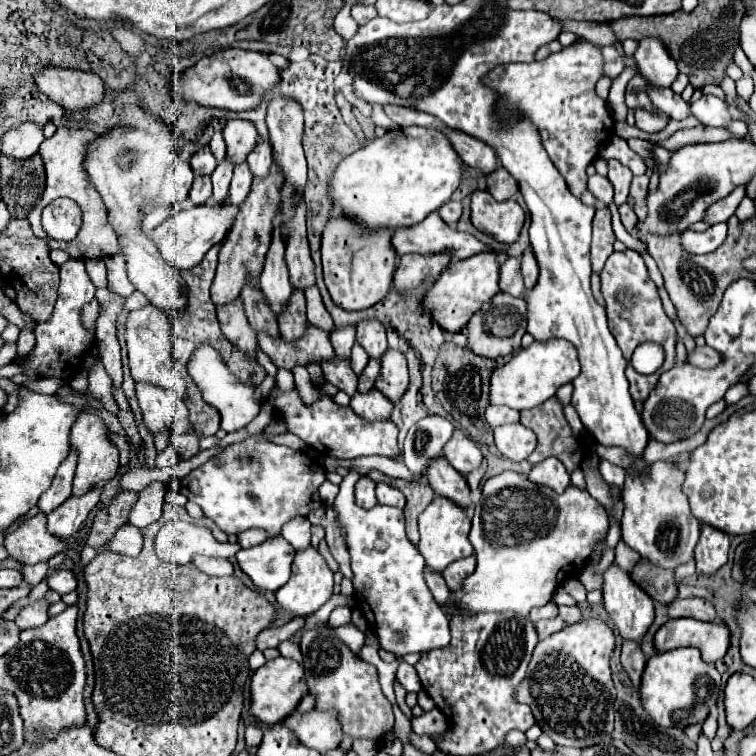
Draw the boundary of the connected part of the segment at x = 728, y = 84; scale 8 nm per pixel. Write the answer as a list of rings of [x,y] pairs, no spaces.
[[[725,76],[719,85],[725,93],[727,99],[726,102],[741,111],[735,100],[737,95],[735,81],[732,80],[729,76]]]

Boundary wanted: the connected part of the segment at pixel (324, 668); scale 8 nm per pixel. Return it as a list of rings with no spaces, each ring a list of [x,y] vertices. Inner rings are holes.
[[[319,626],[319,630],[305,630],[301,636],[301,652],[305,666],[305,680],[309,684],[309,692],[317,696],[319,710],[337,708],[339,720],[345,734],[359,738],[375,738],[383,736],[385,730],[393,726],[393,710],[389,700],[383,696],[377,670],[361,662],[345,642],[331,634],[331,626]]]

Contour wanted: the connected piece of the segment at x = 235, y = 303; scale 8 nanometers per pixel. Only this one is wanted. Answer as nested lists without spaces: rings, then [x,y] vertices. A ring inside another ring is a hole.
[[[237,296],[235,300],[231,300],[223,306],[217,306],[217,320],[219,320],[221,332],[227,336],[227,340],[231,340],[239,348],[243,348],[243,352],[255,354],[257,334],[245,316],[241,296]]]

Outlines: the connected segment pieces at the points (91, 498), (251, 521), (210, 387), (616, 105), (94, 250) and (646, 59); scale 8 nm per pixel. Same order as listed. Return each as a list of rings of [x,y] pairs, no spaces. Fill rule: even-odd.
[[[91,488],[91,492],[85,492],[83,496],[71,496],[67,502],[57,506],[55,512],[47,514],[49,520],[49,532],[67,540],[71,534],[75,534],[81,528],[81,522],[89,516],[89,512],[97,506],[101,496],[101,488]]]
[[[263,434],[245,442],[231,444],[223,454],[191,470],[181,480],[181,492],[199,504],[225,534],[239,534],[249,528],[265,528],[269,536],[279,536],[281,526],[293,516],[307,516],[311,508],[321,506],[319,486],[325,482],[325,470],[305,452],[277,446],[263,440]]]
[[[199,344],[195,348],[195,352],[191,354],[191,358],[187,362],[187,372],[193,378],[193,382],[197,384],[203,400],[207,400],[207,404],[219,412],[223,430],[235,432],[239,428],[245,428],[259,414],[261,404],[255,402],[255,398],[253,398],[257,386],[251,382],[243,382],[237,376],[233,376],[229,372],[229,368],[225,366],[219,350],[215,350],[211,344]]]
[[[625,68],[615,80],[613,80],[613,86],[611,86],[611,92],[609,92],[609,108],[611,108],[611,114],[617,122],[625,122],[627,120],[627,104],[625,104],[625,86],[627,82],[635,76],[635,70],[633,68]]]
[[[59,126],[57,132],[51,136],[51,138],[45,138],[41,142],[41,148],[39,148],[39,154],[45,162],[45,172],[47,172],[47,188],[43,192],[41,202],[31,210],[29,214],[29,224],[33,228],[33,234],[37,238],[47,238],[45,236],[45,230],[41,226],[41,210],[43,206],[49,205],[57,198],[65,196],[65,198],[71,198],[79,204],[81,212],[83,212],[83,226],[79,230],[79,234],[71,240],[71,242],[61,242],[61,240],[47,240],[49,242],[49,248],[59,248],[59,250],[65,250],[71,258],[77,258],[77,260],[85,260],[85,258],[107,258],[107,256],[113,256],[117,254],[121,248],[119,248],[119,238],[115,236],[115,230],[111,228],[109,220],[107,220],[107,210],[103,208],[103,200],[101,196],[95,192],[95,188],[91,188],[89,180],[87,180],[87,172],[83,170],[83,160],[85,160],[85,148],[87,144],[97,138],[95,132],[91,130],[79,130],[79,128],[67,128],[67,126]]]
[[[641,40],[635,60],[639,72],[655,88],[669,88],[679,74],[675,62],[667,56],[667,50],[663,50],[661,40]]]

